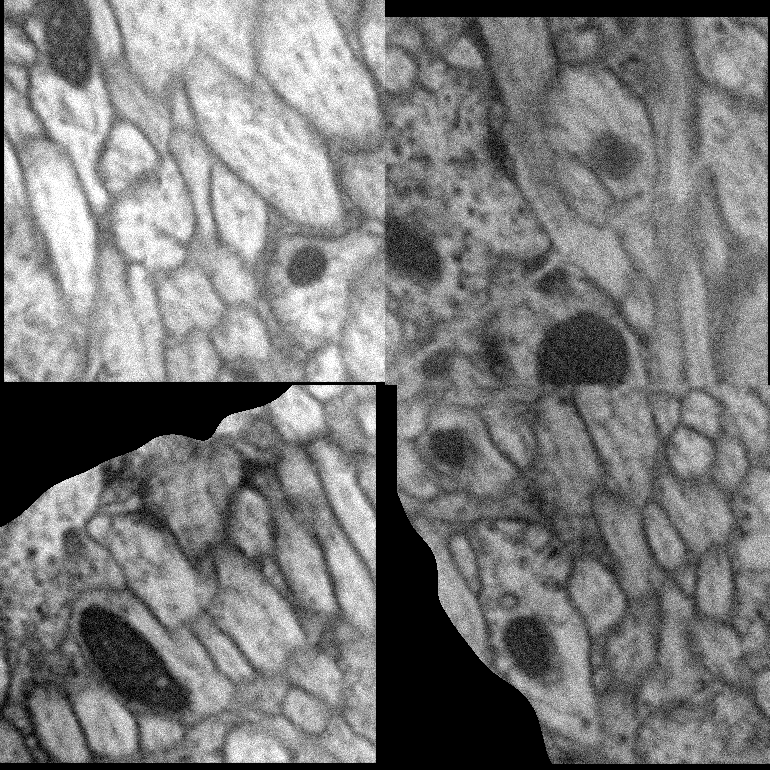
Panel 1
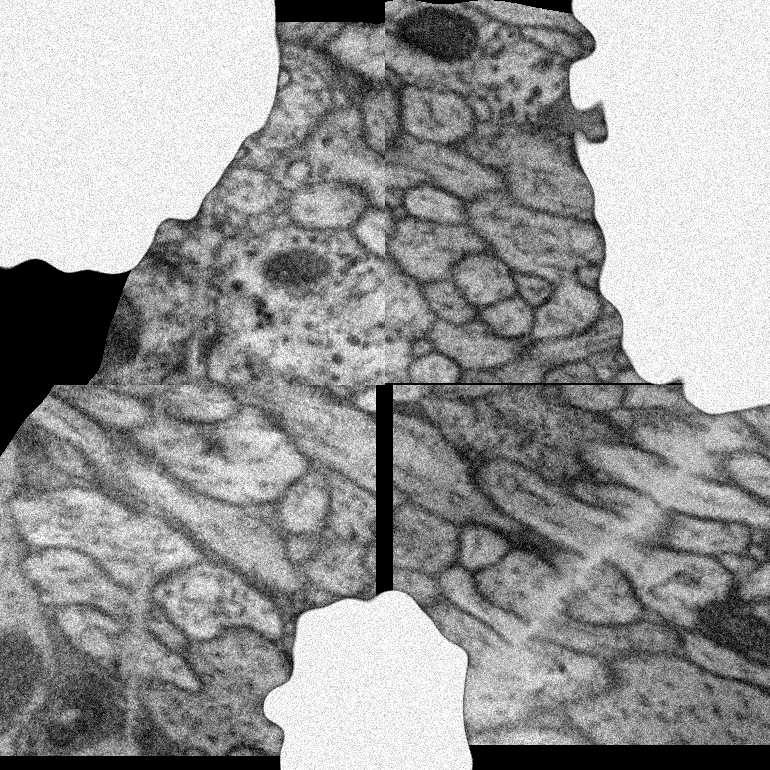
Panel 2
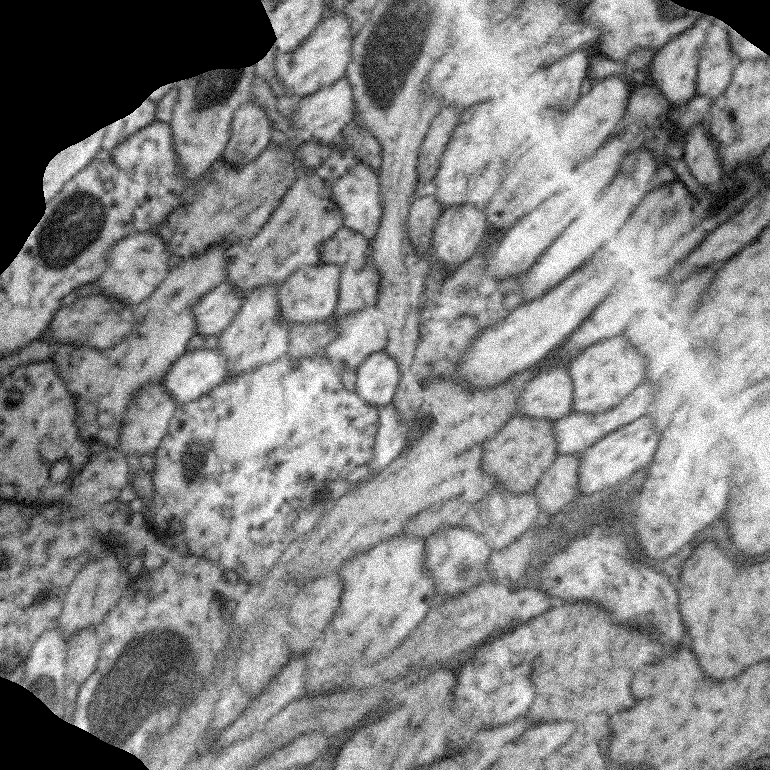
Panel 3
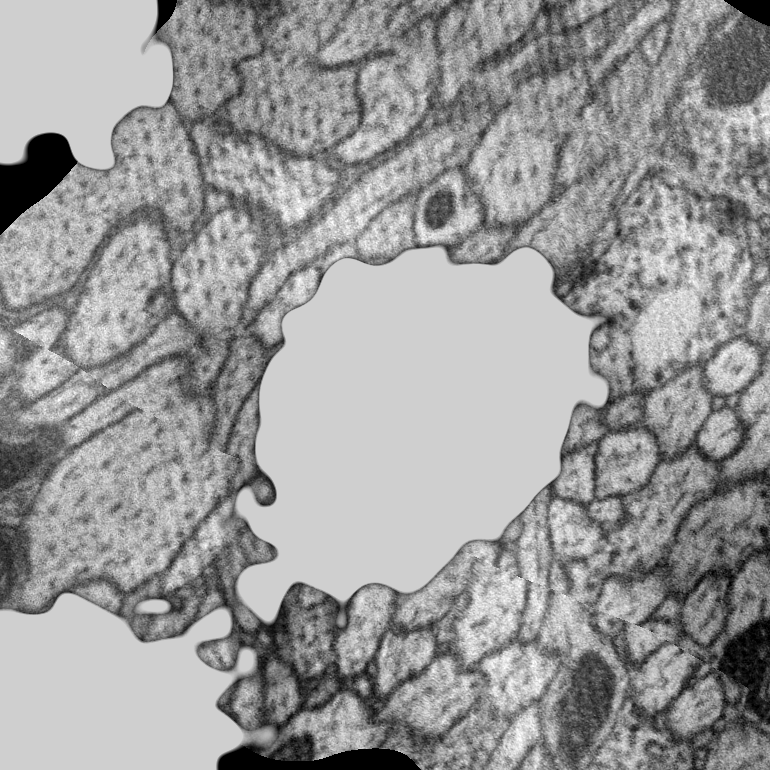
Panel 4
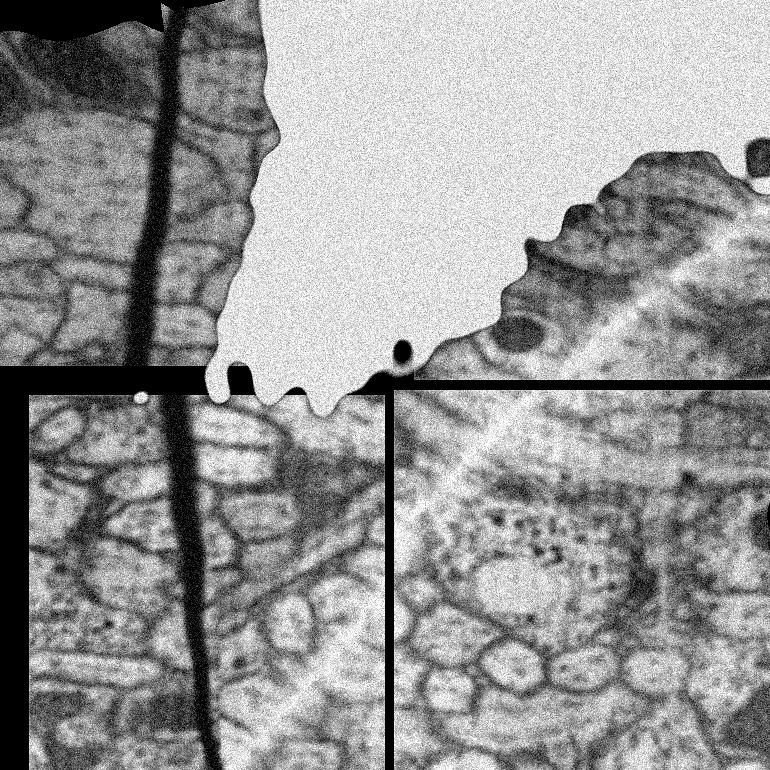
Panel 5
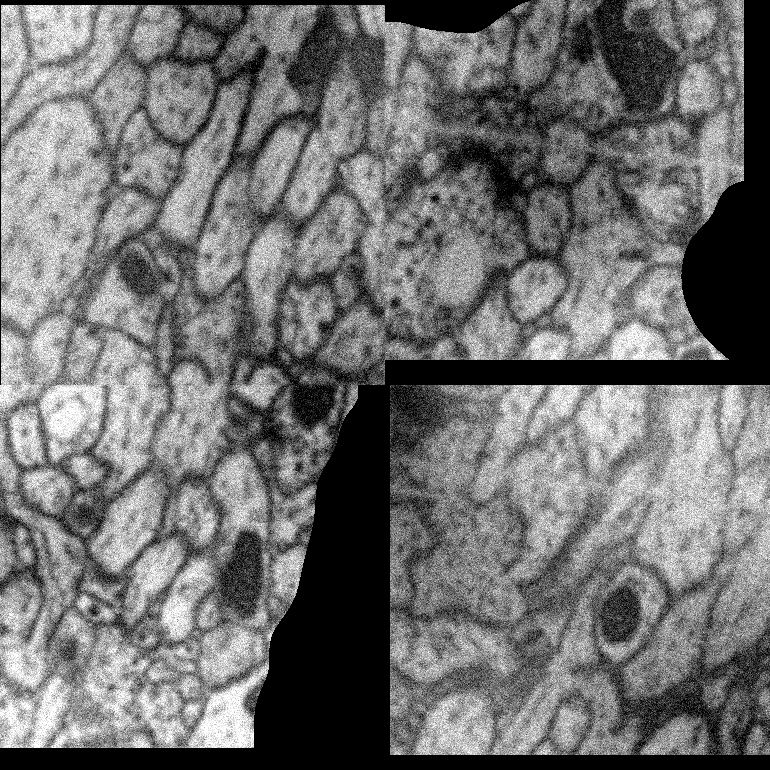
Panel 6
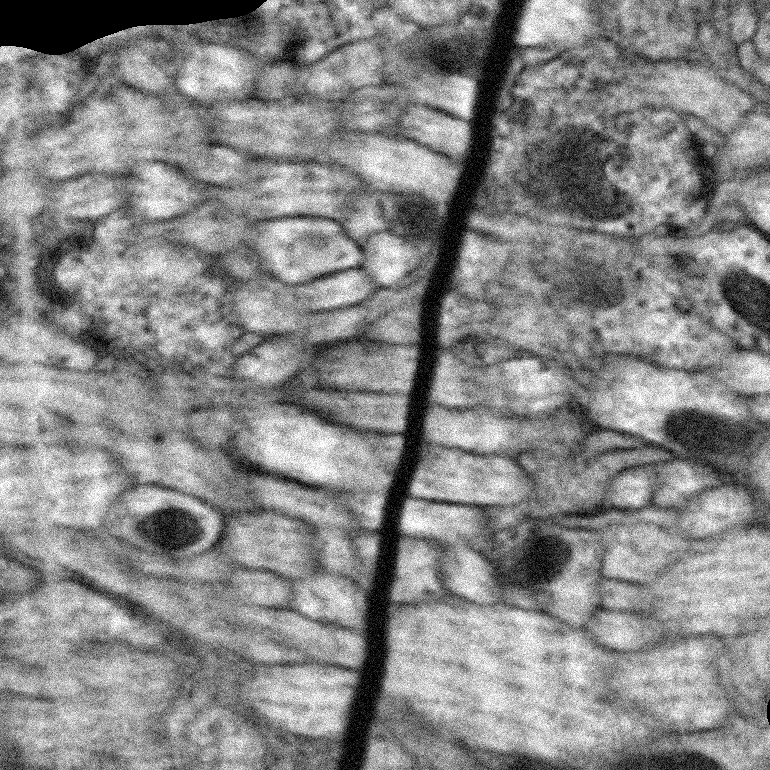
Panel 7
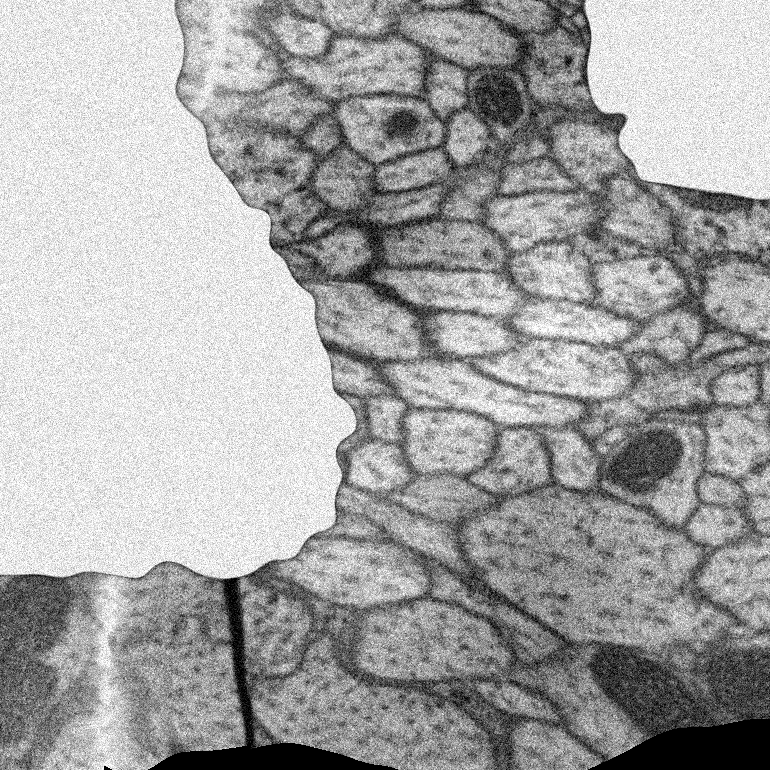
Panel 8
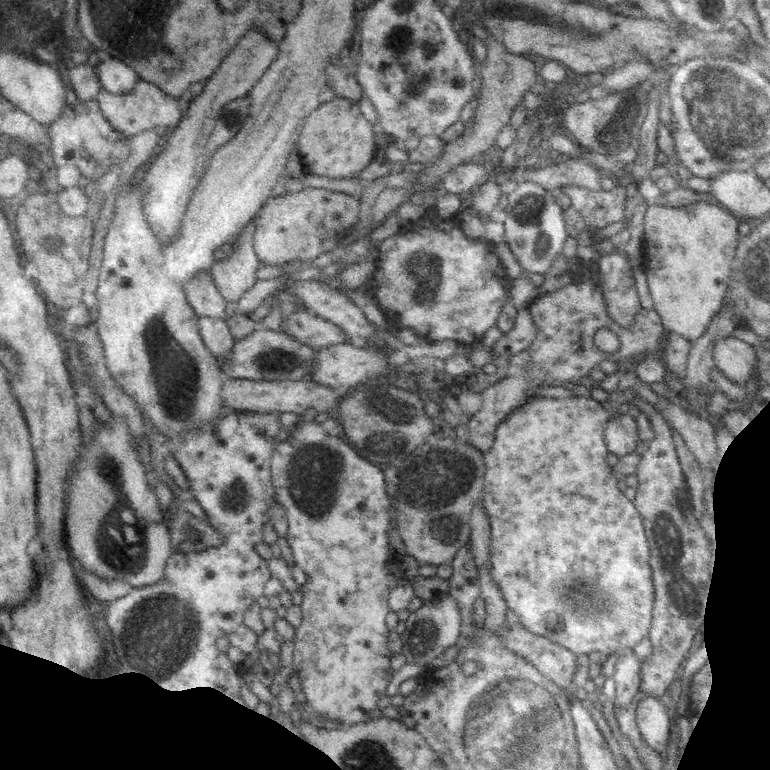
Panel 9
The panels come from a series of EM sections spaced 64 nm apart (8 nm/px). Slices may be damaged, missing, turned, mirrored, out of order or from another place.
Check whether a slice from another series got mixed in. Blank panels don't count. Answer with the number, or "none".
9

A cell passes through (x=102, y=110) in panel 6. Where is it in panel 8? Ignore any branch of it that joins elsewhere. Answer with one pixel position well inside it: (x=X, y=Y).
(x=447, y=498)

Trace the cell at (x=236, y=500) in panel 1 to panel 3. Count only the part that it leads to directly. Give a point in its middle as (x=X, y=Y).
(x=557, y=85)

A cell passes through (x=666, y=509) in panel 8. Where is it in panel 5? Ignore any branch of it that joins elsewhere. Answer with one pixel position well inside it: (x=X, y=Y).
(x=95, y=315)

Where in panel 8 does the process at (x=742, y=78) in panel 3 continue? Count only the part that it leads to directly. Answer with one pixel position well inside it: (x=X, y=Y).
(x=738, y=439)

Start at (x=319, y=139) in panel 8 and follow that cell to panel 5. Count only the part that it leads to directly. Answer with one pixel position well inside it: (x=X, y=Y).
(x=419, y=593)

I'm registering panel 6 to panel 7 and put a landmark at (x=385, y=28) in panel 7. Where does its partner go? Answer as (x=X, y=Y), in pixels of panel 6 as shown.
(x=275, y=525)

